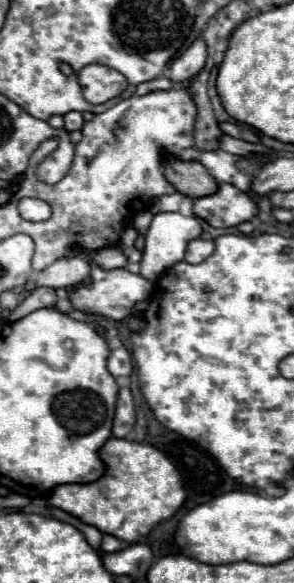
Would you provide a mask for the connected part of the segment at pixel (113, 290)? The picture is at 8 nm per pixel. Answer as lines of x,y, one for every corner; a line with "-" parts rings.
92,266
92,276
90,276
90,284
86,286
80,286
76,290
70,292
70,302
76,310
82,310
82,312
94,312
94,314
100,314
108,320
114,320
114,322
120,322
124,318
128,318
128,310
136,304
136,302
142,302
142,300
148,300
150,294
152,294
152,282
142,278
140,274
132,274
130,270
126,268
114,268
114,270
102,270
98,266

